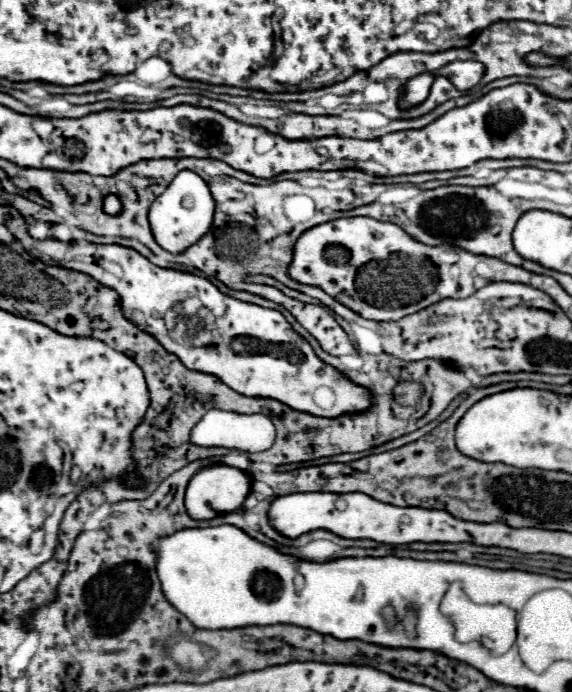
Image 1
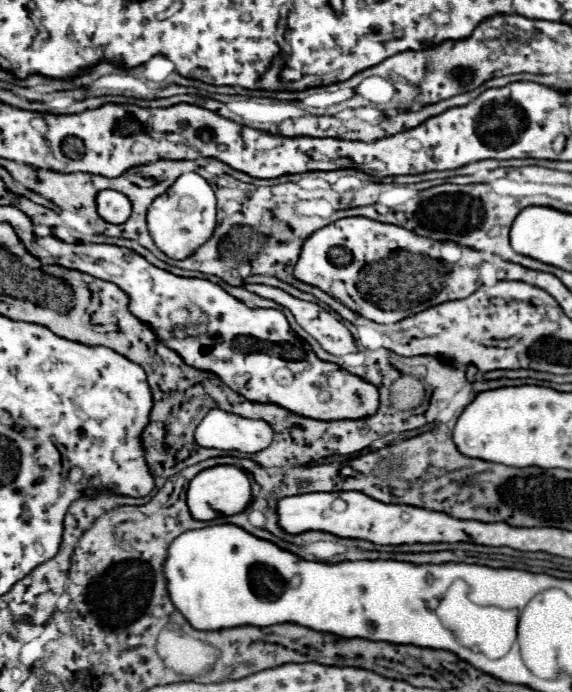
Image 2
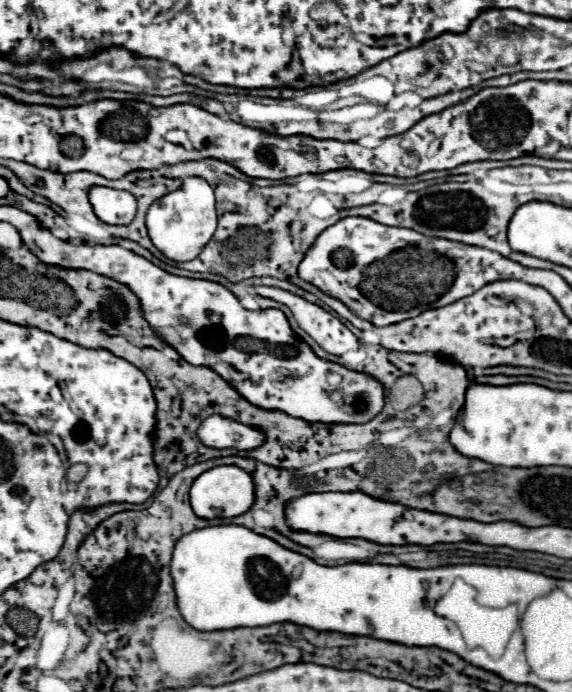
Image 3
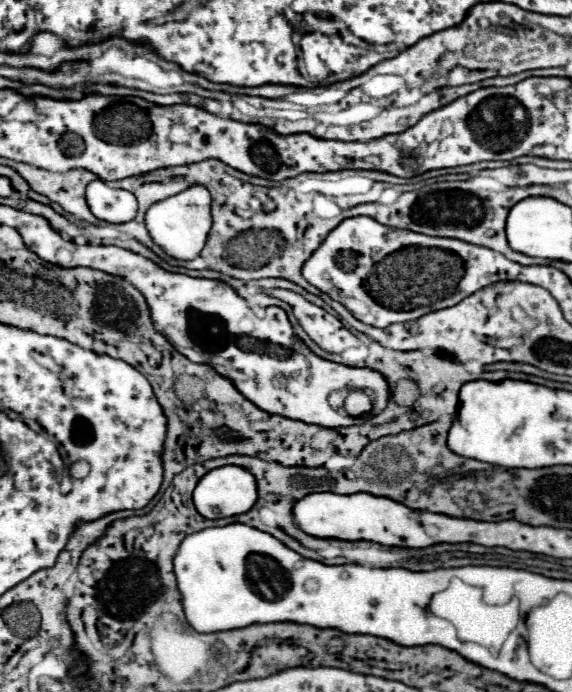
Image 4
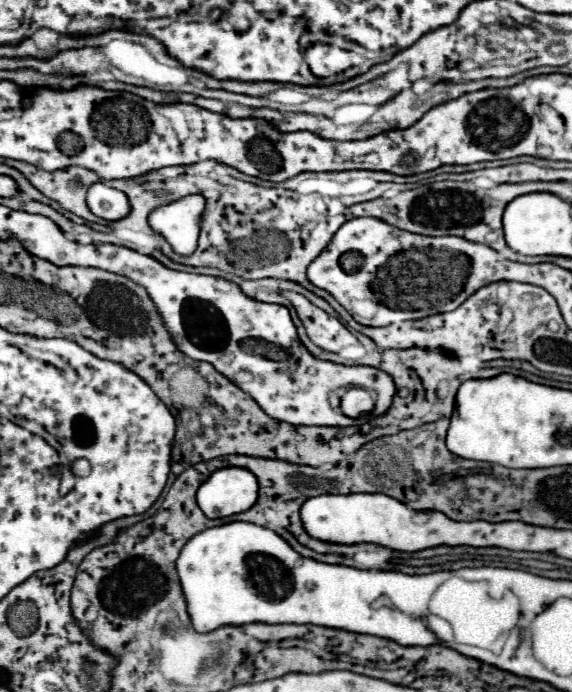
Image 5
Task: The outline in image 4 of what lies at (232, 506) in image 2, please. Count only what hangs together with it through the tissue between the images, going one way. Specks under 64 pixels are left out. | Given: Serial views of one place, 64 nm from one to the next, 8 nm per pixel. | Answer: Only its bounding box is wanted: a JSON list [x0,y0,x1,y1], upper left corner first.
[194,466,256,518]

